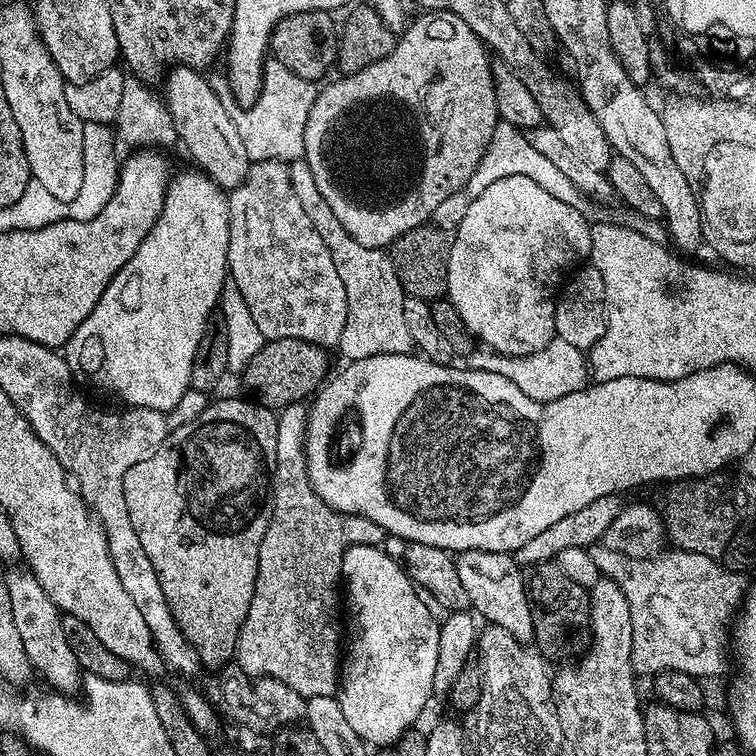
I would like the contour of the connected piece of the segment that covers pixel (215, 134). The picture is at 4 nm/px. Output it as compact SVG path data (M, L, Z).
M173 67L164 84L162 99L176 127L179 143L196 159L195 167L209 176L219 188L237 188L246 178L250 161L238 136L231 114L211 89L207 75L194 68Z

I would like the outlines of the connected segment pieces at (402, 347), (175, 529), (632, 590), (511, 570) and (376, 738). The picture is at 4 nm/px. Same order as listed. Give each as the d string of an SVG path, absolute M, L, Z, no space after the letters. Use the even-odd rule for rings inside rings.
M303 158L295 159L288 164L290 174L290 186L294 186L294 194L298 194L298 202L302 202L302 210L306 210L306 215L310 222L314 222L314 230L322 234L322 242L326 242L326 250L330 250L330 258L334 258L334 266L342 278L342 286L346 286L346 326L342 330L342 338L338 345L338 352L345 357L345 361L361 360L362 358L374 358L380 354L409 354L413 351L414 345L410 338L410 330L406 327L406 322L402 319L402 302L405 295L402 286L398 282L398 274L394 274L392 257L387 251L370 246L362 246L362 242L357 242L346 234L346 226L338 222L334 215L334 210L318 194L318 185L314 182L314 174L310 174L310 166Z
M216 400L209 408L202 409L193 420L188 420L177 428L175 425L162 442L162 446L158 446L158 450L154 450L154 454L146 458L146 462L138 462L138 466L130 466L130 470L126 470L126 478L122 482L126 510L130 514L130 523L134 525L134 534L138 534L142 550L146 550L150 562L154 562L154 570L158 574L162 594L166 594L166 602L170 606L172 616L205 669L223 669L235 657L238 634L242 630L242 622L246 622L246 614L250 610L250 598L254 598L254 582L258 578L258 550L262 546L266 526L272 517L272 471L278 454L277 413L259 402L252 400L251 402Z
M603 546L593 547L591 553L600 573L618 582L626 594L626 602L630 602L630 622L634 626L633 672L655 674L666 670L682 670L682 674L697 678L723 674L724 644L726 648L730 640L730 621L744 603L744 593L750 583L743 571L728 571L715 556L679 550L665 550L648 560L626 558L626 554L618 554L618 550Z
M466 550L455 557L458 578L466 589L471 611L488 624L502 626L514 638L528 642L533 639L531 602L525 588L525 577L521 565L506 552L490 550ZM521 572L521 576L520 576Z
M355 544L344 553L340 567L347 607L349 604L360 609L356 612L356 620L346 624L346 651L342 656L338 699L346 722L350 722L354 734L369 746L395 743L417 723L415 720L423 714L428 699L434 696L434 666L438 666L441 625L415 594L415 584L405 572L403 563L382 549L375 544Z

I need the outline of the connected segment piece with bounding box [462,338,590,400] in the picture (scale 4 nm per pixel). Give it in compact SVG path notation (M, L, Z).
M558 338L542 346L542 350L525 356L501 356L491 350L477 350L463 357L462 364L469 370L502 374L502 378L510 378L510 382L514 382L522 394L535 400L566 398L566 394L581 391L590 380L590 360L585 349L570 346L570 342L562 342Z

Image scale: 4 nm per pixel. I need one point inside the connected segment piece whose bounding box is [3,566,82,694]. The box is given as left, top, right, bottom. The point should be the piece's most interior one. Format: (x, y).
(39, 623)

